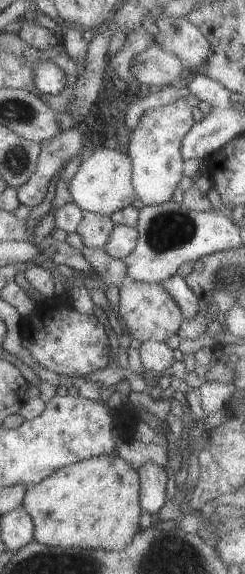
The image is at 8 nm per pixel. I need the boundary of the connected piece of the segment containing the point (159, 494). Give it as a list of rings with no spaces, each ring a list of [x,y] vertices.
[[[146,462],[135,470],[139,477],[139,506],[142,513],[157,513],[166,501],[164,468],[156,462]]]

